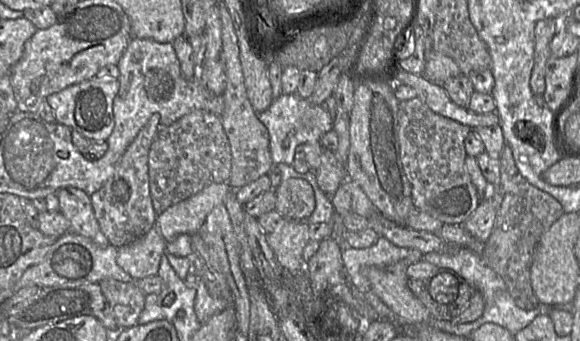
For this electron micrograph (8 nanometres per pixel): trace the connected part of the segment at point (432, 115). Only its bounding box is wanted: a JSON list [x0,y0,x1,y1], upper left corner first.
[399,97,481,224]

